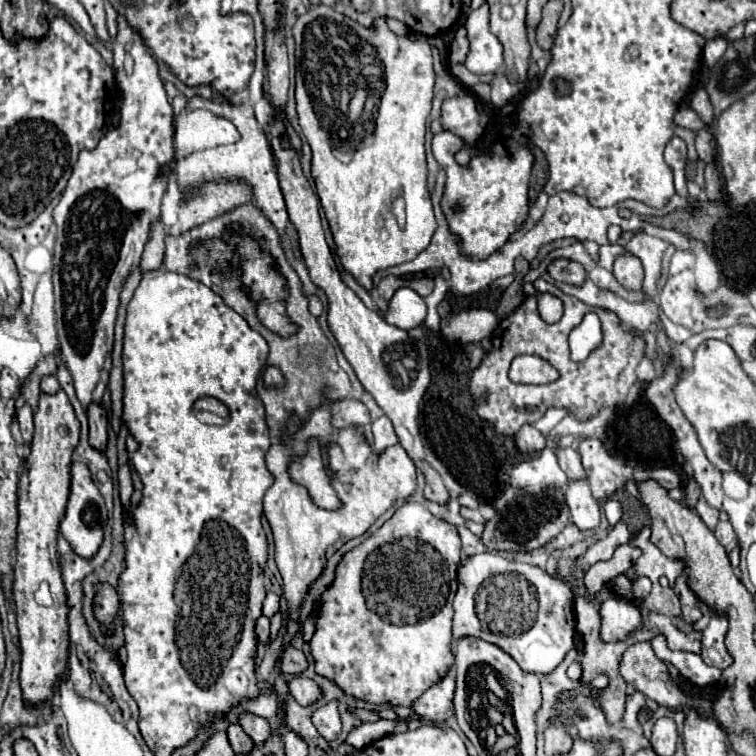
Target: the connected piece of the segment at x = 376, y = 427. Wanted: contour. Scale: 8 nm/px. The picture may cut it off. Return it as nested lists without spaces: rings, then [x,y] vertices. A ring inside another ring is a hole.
[[[386,416],[378,418],[378,420],[372,424],[372,432],[374,432],[374,450],[376,450],[378,456],[380,456],[388,446],[392,446],[392,444],[398,442],[398,436],[394,434],[392,422],[390,422],[390,418],[386,418]]]

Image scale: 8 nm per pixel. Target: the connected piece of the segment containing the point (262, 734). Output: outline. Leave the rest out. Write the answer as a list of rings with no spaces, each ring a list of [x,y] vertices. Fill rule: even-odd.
[[[242,714],[242,716],[240,716],[240,726],[242,726],[244,732],[254,740],[256,746],[264,746],[264,742],[272,736],[270,724],[268,724],[264,718],[258,718],[258,716]]]

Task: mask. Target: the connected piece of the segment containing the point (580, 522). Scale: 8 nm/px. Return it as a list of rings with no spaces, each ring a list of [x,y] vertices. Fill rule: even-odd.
[[[586,480],[570,482],[566,490],[566,504],[570,508],[570,520],[580,530],[594,530],[600,526],[600,506],[590,494]]]

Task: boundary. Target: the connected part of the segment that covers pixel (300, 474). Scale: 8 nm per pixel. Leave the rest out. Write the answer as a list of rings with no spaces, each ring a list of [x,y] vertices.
[[[310,438],[306,444],[306,454],[288,464],[288,474],[296,484],[308,490],[308,496],[316,506],[324,510],[338,510],[342,506],[324,468],[318,438]]]

